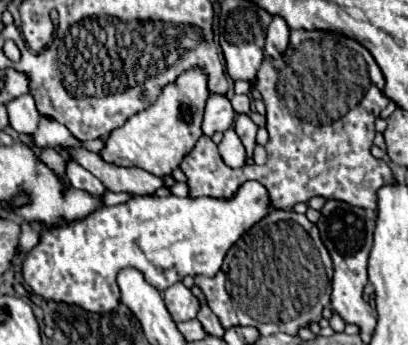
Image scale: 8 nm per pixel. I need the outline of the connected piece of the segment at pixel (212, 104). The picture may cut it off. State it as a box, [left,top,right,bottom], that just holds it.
[203,96,235,136]

